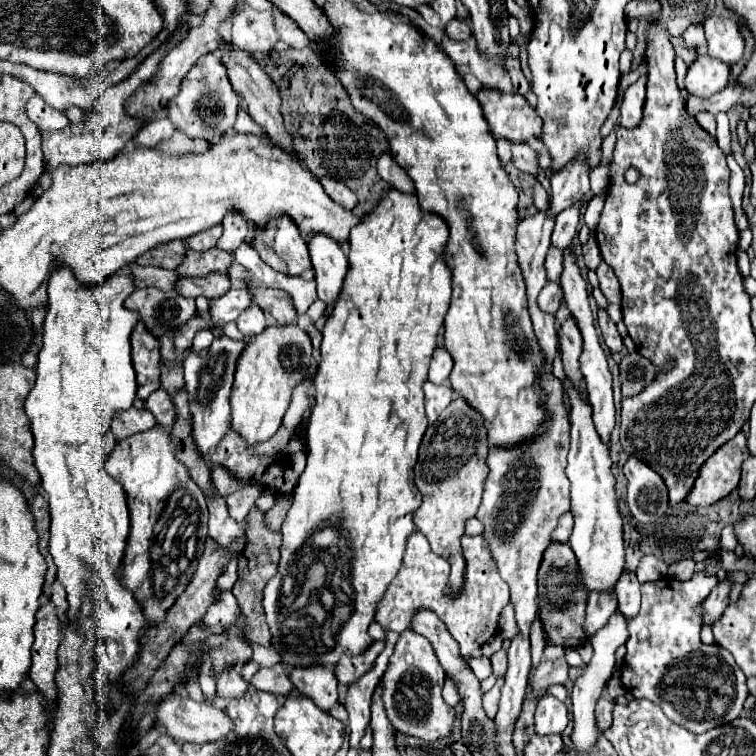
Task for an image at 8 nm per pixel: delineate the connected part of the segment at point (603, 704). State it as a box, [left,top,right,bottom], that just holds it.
[595,699,615,731]

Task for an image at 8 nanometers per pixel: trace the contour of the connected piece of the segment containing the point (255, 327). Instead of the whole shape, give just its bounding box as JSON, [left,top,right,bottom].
[237,305,265,337]

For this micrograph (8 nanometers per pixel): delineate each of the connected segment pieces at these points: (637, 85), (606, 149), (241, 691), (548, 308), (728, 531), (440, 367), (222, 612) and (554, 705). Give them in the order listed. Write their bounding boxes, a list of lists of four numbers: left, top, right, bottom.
[[619,75,647,129],[599,133,615,165],[217,667,249,699],[537,281,561,315],[719,525,737,551],[429,347,453,383],[203,591,241,631],[535,695,569,735]]

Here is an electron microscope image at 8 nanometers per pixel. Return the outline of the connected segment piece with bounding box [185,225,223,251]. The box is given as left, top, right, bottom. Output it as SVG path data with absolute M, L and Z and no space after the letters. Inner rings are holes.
M219 225L219 227L211 227L209 231L201 231L201 233L193 235L193 237L189 237L185 243L187 243L189 249L207 251L207 249L211 249L211 247L217 245L217 241L219 241L219 237L221 237L221 231L223 231L221 225Z

